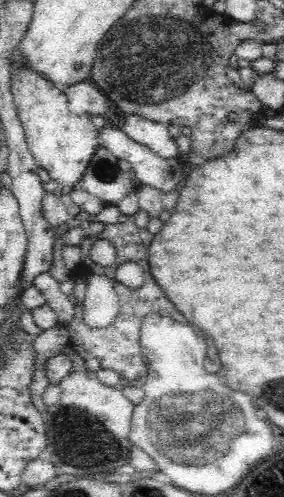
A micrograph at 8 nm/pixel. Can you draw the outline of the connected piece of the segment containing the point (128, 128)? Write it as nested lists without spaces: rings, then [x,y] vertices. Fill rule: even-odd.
[[[130,115],[124,120],[122,130],[136,144],[149,148],[160,158],[181,157],[175,140],[168,135],[168,129],[159,122],[138,115]]]

